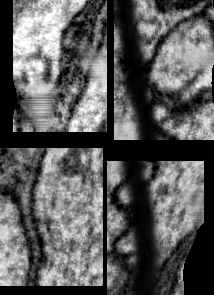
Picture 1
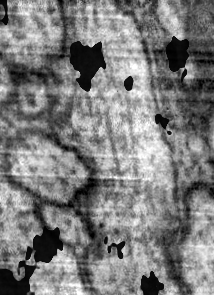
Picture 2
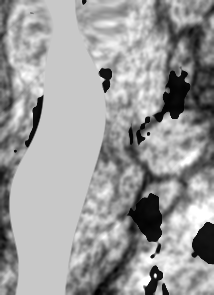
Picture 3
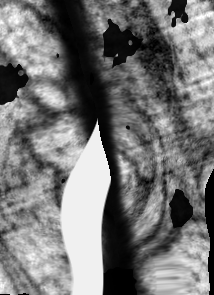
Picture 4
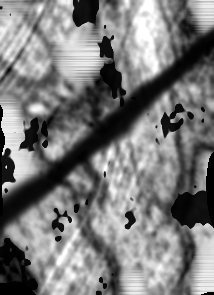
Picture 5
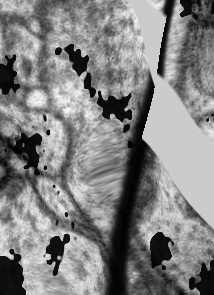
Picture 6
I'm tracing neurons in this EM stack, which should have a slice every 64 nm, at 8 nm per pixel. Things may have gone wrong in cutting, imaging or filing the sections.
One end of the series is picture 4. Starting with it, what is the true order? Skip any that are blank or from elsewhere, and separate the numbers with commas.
4, 1, 5, 2, 3, 6

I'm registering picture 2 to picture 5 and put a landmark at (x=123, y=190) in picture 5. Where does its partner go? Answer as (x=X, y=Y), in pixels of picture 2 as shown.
(x=131, y=253)

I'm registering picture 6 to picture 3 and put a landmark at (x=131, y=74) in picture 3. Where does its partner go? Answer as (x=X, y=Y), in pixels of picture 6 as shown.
(x=117, y=77)

